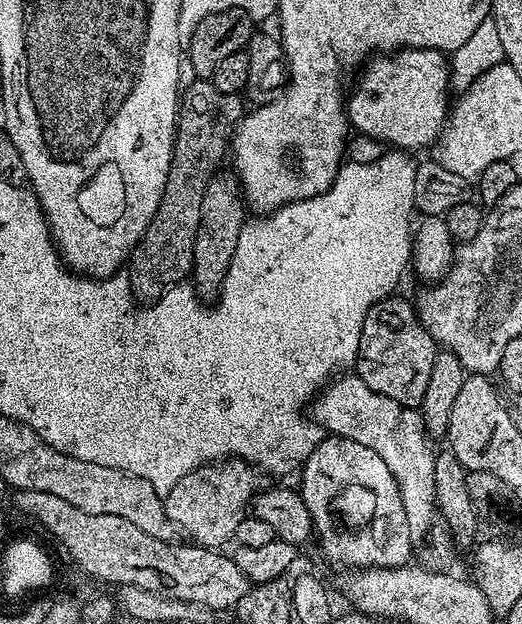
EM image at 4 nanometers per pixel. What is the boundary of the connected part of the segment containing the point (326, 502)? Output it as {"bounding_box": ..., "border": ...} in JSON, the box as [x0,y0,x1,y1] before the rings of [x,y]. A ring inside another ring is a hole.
{"bounding_box":[301,434,413,569],"border":[[[328,434],[320,438],[319,444],[308,453],[301,464],[303,471],[303,487],[301,496],[313,524],[314,534],[319,535],[319,543],[323,551],[335,563],[344,563],[350,569],[364,567],[401,567],[413,550],[409,521],[405,521],[405,505],[401,505],[401,493],[393,473],[389,473],[389,465],[373,453],[373,449],[365,449],[352,439],[340,435]]]}

